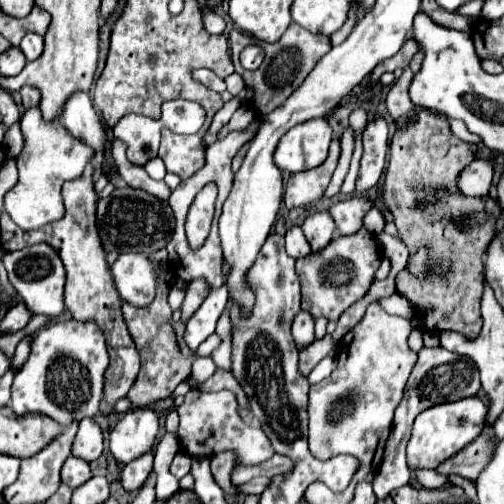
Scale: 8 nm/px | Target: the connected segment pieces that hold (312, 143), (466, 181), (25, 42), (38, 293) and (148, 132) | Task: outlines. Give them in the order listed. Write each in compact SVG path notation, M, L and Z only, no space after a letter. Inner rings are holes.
M314 119L292 127L278 143L274 161L286 173L314 169L324 163L332 141L332 127L326 119Z
M474 159L470 165L466 165L456 181L456 187L460 195L464 197L482 197L488 195L492 185L492 161L490 159Z
M26 33L20 41L20 49L22 53L26 55L28 61L34 61L42 55L42 49L44 49L44 37L38 35L38 33Z
M40 243L40 245L32 245L14 253L4 253L2 263L8 271L10 283L14 285L14 289L18 291L20 299L26 303L32 315L46 315L56 319L64 313L66 273L64 273L64 265L60 257L56 255L56 251L52 251L52 247L48 247L46 243Z
M124 115L112 133L128 145L128 161L134 165L144 165L148 159L158 155L160 143L160 121L144 115Z

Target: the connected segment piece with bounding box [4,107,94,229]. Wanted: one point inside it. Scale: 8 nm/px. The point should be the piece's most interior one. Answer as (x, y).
(50, 156)

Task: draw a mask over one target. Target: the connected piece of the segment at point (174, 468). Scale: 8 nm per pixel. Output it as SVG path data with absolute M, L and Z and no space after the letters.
M186 451L176 453L176 457L174 457L172 465L170 465L170 471L176 473L176 477L178 477L178 475L184 477L184 475L190 471L190 455L188 455Z

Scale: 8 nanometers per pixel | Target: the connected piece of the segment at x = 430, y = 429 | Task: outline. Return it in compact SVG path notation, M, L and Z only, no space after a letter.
M480 395L464 397L454 403L442 403L442 405L430 407L428 411L422 411L414 419L412 437L408 441L408 451L406 451L412 477L416 477L418 469L434 471L440 463L448 461L458 451L462 451L466 445L470 445L476 437L480 437L488 427L486 415L488 415L488 403Z

